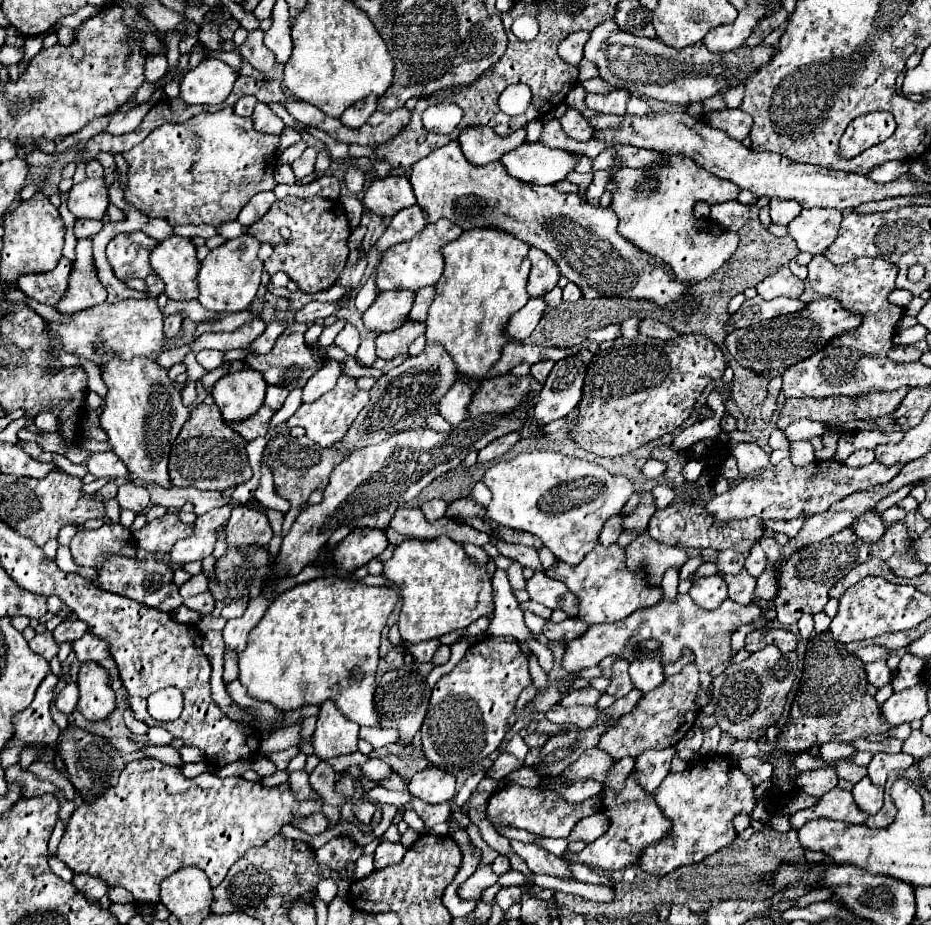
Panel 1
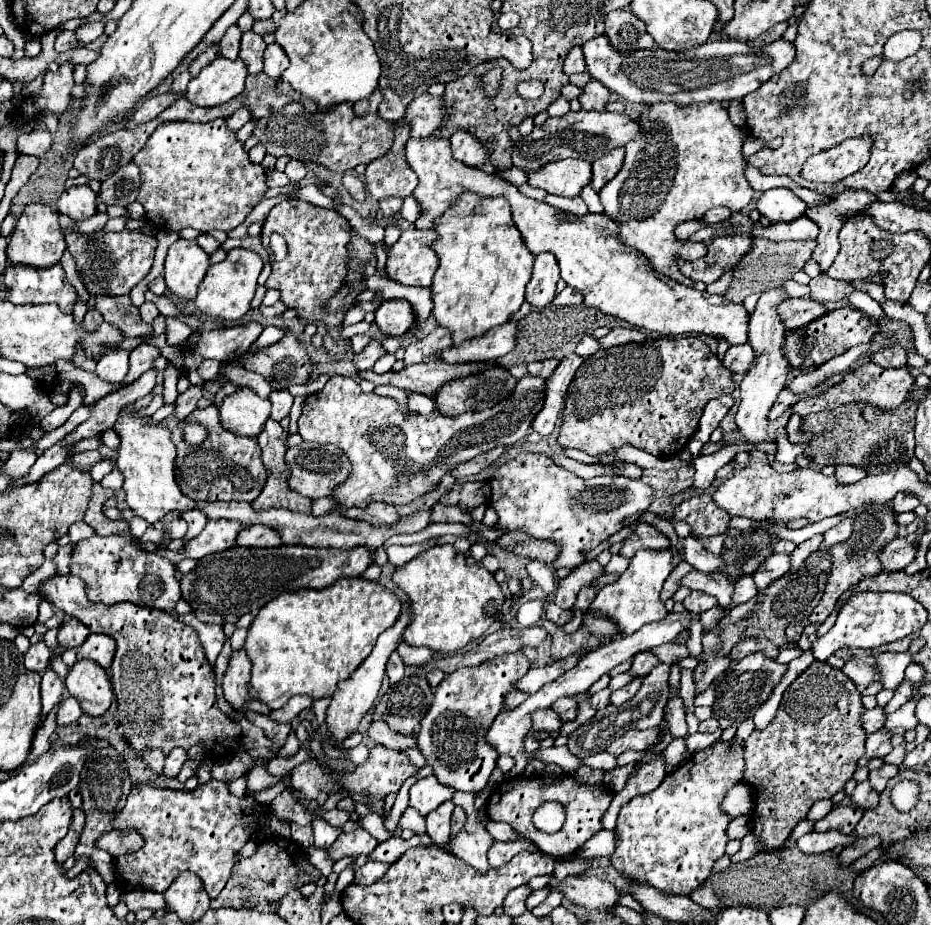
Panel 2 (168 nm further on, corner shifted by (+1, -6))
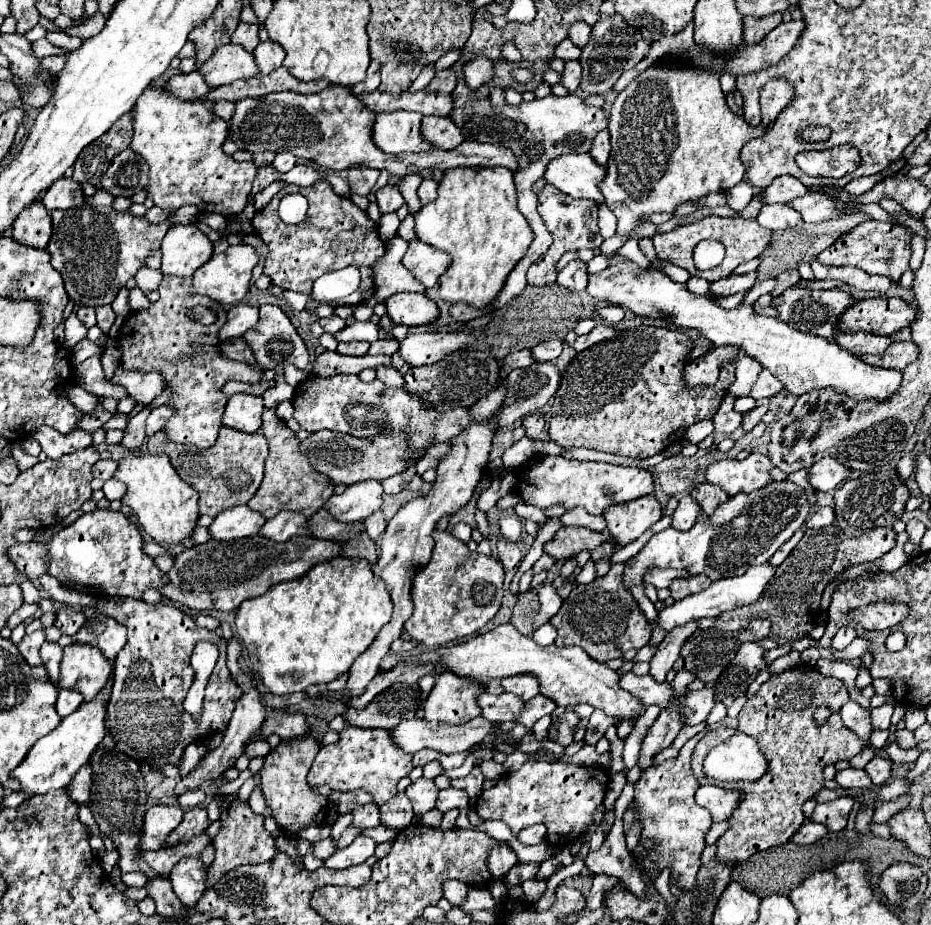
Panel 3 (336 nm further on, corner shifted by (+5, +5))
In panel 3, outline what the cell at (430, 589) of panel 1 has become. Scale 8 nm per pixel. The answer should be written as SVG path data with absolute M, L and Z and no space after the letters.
M436 529L434 541L430 563L414 575L414 613L404 625L412 639L430 649L438 649L482 629L498 613L504 597L504 569L500 561L470 551L466 543L456 539L450 531Z

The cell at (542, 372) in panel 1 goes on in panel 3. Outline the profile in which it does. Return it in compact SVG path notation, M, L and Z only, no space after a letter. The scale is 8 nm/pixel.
M550 339L550 341L542 341L532 349L532 355L536 361L554 361L560 353L562 353L562 339Z

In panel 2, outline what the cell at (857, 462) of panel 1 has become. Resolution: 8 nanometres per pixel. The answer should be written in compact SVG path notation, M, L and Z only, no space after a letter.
M836 466L836 476L844 484L854 484L866 476L864 468L854 468L854 466Z

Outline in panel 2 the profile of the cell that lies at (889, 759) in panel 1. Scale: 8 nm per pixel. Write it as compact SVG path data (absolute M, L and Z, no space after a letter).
M884 764L882 768L872 770L872 772L870 772L870 784L872 784L872 788L874 788L876 792L882 792L884 786L886 786L886 782L888 782L892 776L896 776L898 770L900 770L900 768L898 768L896 764Z

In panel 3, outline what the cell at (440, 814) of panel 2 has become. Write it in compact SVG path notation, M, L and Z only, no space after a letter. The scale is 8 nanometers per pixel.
M454 787L440 791L436 801L436 809L440 813L446 813L450 809L466 809L466 807L468 807L468 795L462 793L462 789L454 789Z

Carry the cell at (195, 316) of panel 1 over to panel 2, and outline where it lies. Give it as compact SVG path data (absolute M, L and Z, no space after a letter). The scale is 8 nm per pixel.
M128 295L98 296L96 308L102 312L108 324L114 324L124 332L124 336L150 336L154 332L154 324L142 322L140 310L135 307Z

